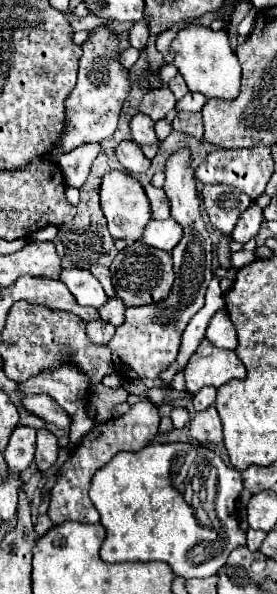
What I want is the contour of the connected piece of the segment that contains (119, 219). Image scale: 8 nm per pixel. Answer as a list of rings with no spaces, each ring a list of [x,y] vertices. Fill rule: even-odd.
[[[111,171],[111,173],[105,173],[105,177],[101,179],[99,197],[101,197],[101,209],[107,219],[107,227],[109,227],[111,237],[125,239],[125,241],[141,239],[141,233],[151,219],[149,199],[145,197],[141,183],[125,171]]]

